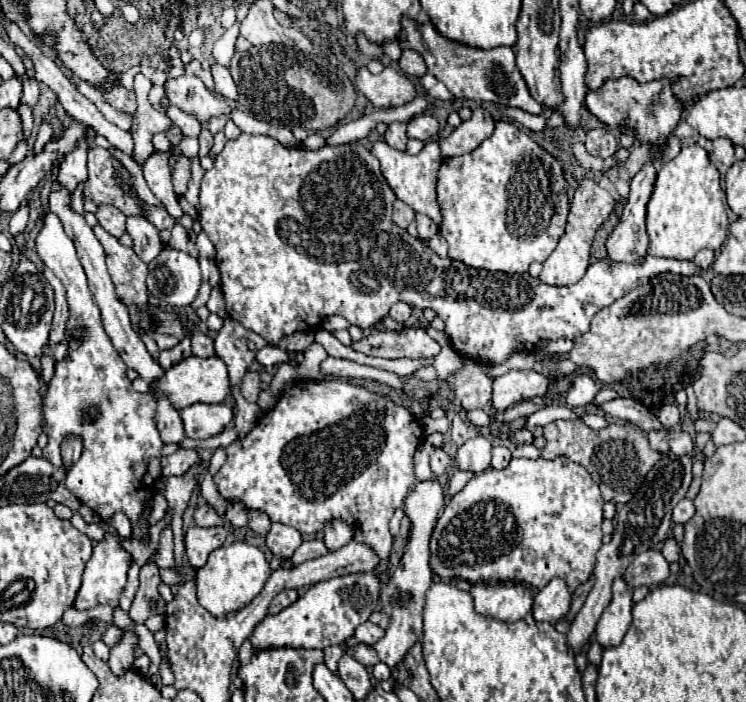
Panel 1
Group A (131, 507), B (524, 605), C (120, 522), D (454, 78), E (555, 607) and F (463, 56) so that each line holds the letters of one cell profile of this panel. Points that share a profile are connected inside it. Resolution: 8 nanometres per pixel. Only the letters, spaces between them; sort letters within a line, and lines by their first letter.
A
B
C
D F
E

